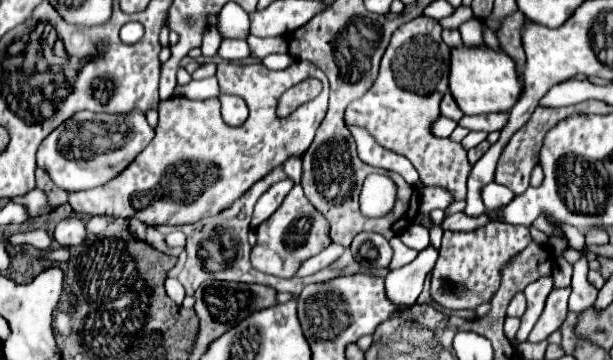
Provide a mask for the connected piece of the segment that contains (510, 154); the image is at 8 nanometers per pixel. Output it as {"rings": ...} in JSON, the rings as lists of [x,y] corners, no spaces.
{"rings":[[[538,106],[534,110],[534,114],[530,116],[530,120],[504,146],[504,150],[500,154],[500,160],[498,160],[498,166],[496,166],[496,178],[494,178],[494,182],[510,188],[514,194],[526,192],[526,188],[530,184],[532,168],[540,160],[540,148],[542,148],[542,140],[544,140],[546,132],[550,128],[554,128],[560,120],[564,120],[564,118],[568,118],[572,114],[578,114],[578,112],[584,112],[584,110],[576,108],[576,106],[568,106],[568,108],[542,108],[542,106]]]}

